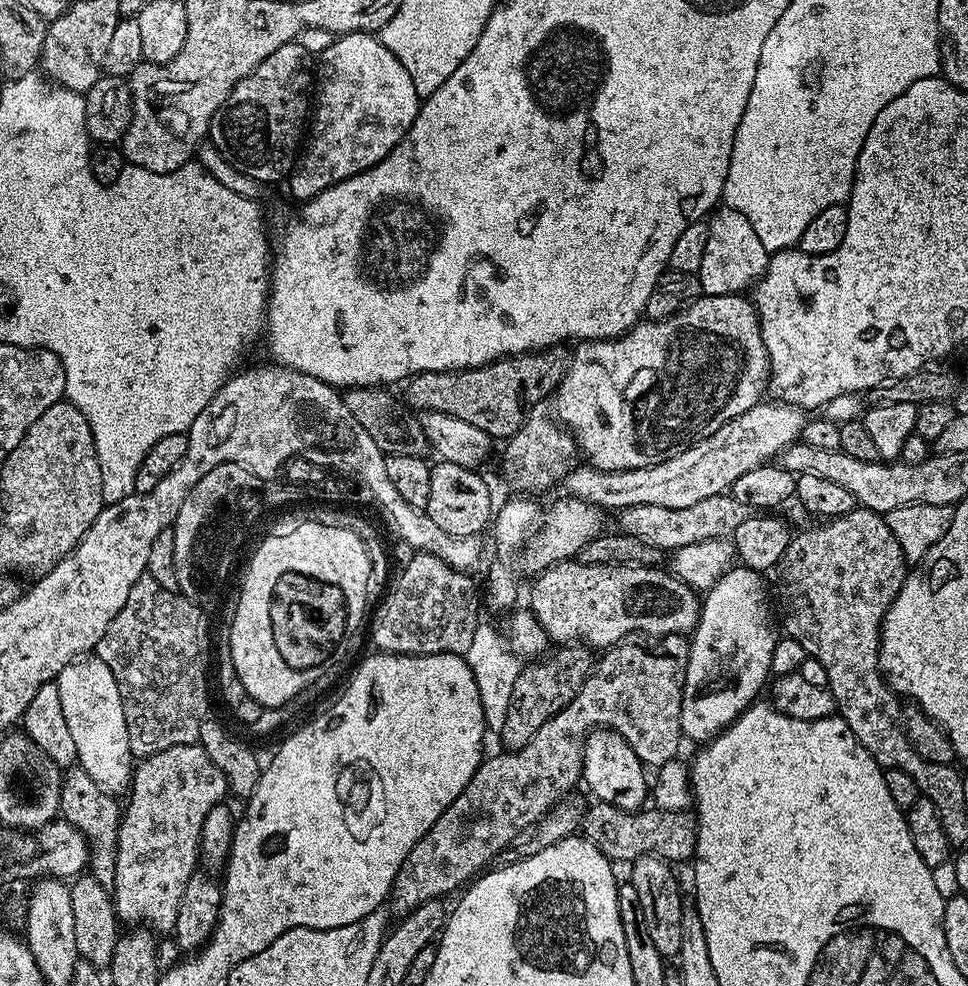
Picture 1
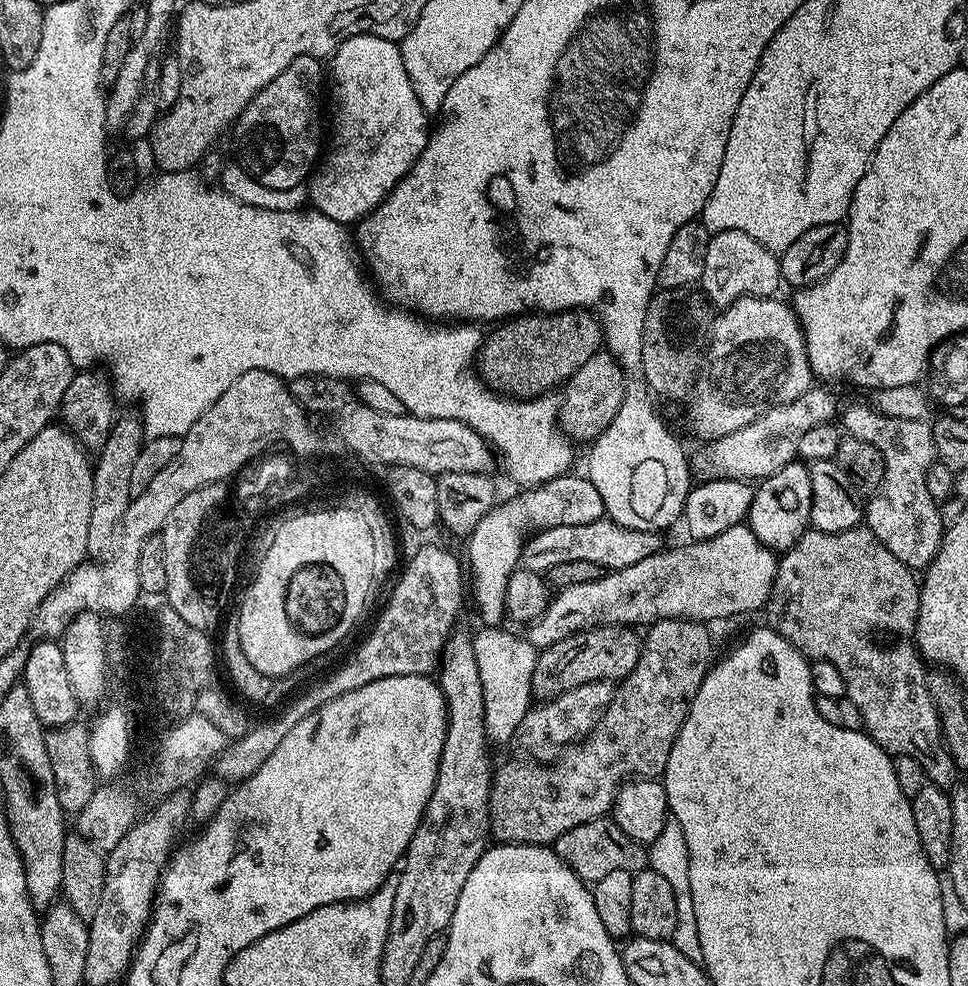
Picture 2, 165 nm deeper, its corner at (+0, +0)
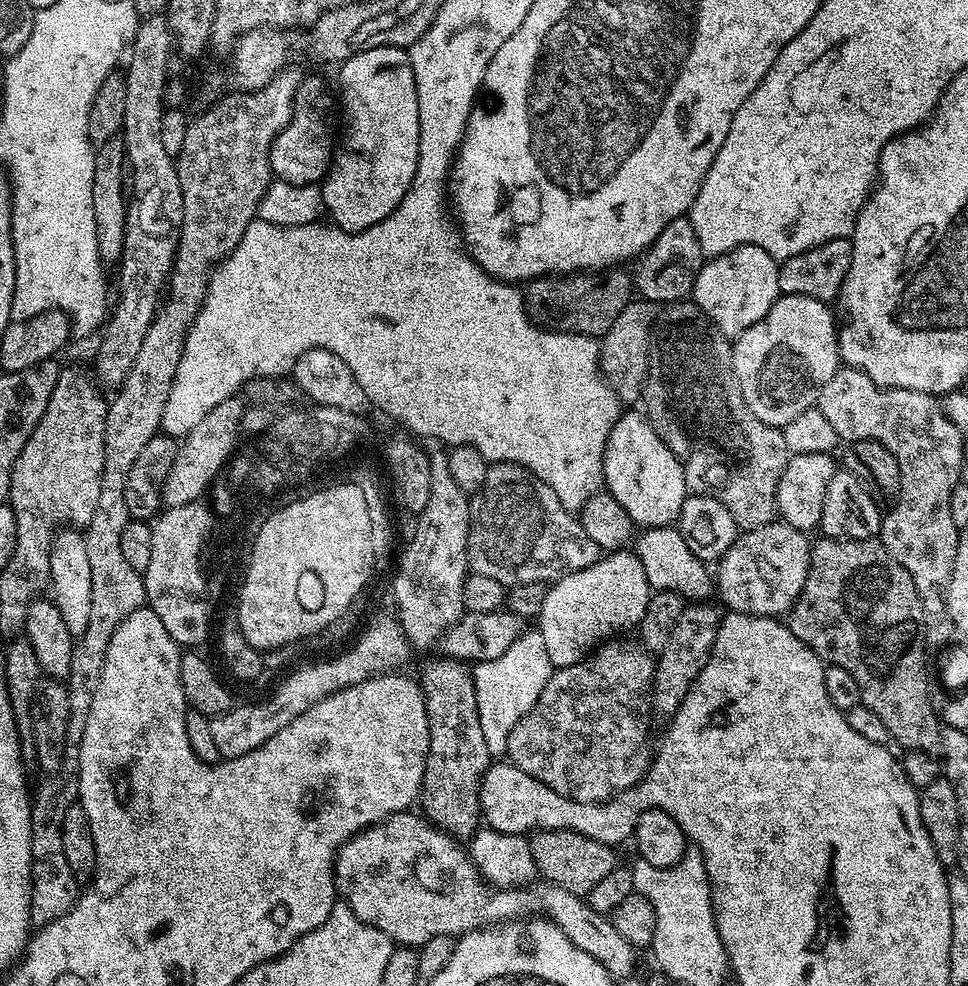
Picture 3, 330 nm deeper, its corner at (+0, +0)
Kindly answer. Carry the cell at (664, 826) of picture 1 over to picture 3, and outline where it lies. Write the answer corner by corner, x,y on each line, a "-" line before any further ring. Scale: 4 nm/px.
540,829
531,835
529,844
537,873
547,883
558,885
575,896
585,897
595,883
599,883
599,879
609,874
618,864
614,856
615,849
611,845
595,842
577,831

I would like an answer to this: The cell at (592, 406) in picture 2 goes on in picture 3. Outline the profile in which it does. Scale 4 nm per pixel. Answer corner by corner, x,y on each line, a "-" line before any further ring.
633,298
599,341
600,373
612,385
621,405
635,405
632,403
643,397
648,381
648,347
652,345
652,327
656,324
657,315
658,306
654,301

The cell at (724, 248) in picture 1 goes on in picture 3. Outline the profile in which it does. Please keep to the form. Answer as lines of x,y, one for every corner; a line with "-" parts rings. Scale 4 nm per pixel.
743,244
721,256
705,259
699,274
696,275
691,299
703,310
706,318
710,318
712,325
722,335
735,338
741,336
750,326
754,326
754,322
766,318
770,306
775,302
776,297
781,295
780,287
778,286
779,273
780,264
765,248
754,246
753,244

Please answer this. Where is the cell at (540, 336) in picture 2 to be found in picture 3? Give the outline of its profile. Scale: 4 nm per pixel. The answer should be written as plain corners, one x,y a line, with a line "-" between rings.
613,266
590,272
539,276
536,280
527,281
522,291
529,320
554,332
603,338
634,296
633,277
629,273
627,276
624,270

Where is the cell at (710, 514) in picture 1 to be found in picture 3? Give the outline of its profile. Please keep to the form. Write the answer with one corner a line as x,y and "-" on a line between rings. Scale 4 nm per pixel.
496,462
489,467
486,482
477,492
471,493
468,501
468,567
472,572
486,574
494,582
505,586
522,582
553,582
574,571
586,569
602,556
602,549
586,534
575,515
564,509
561,493
546,486
535,474
521,464

